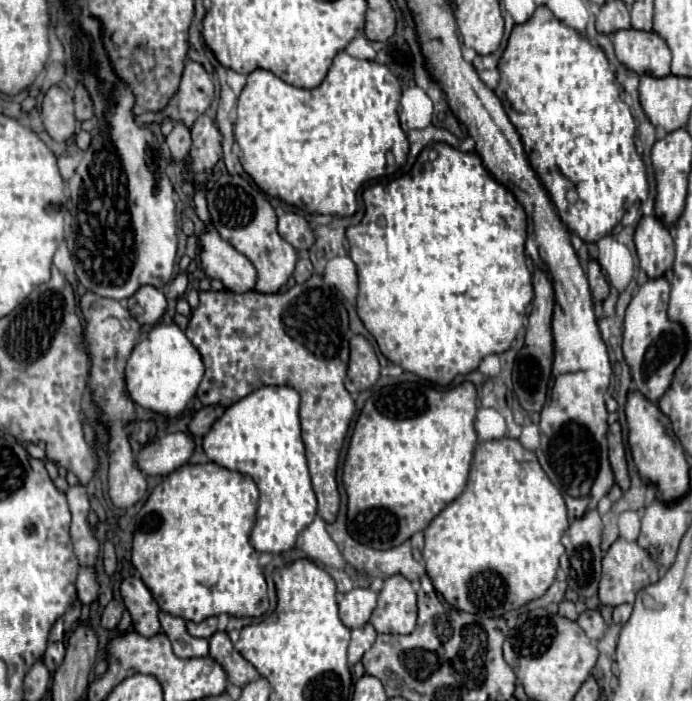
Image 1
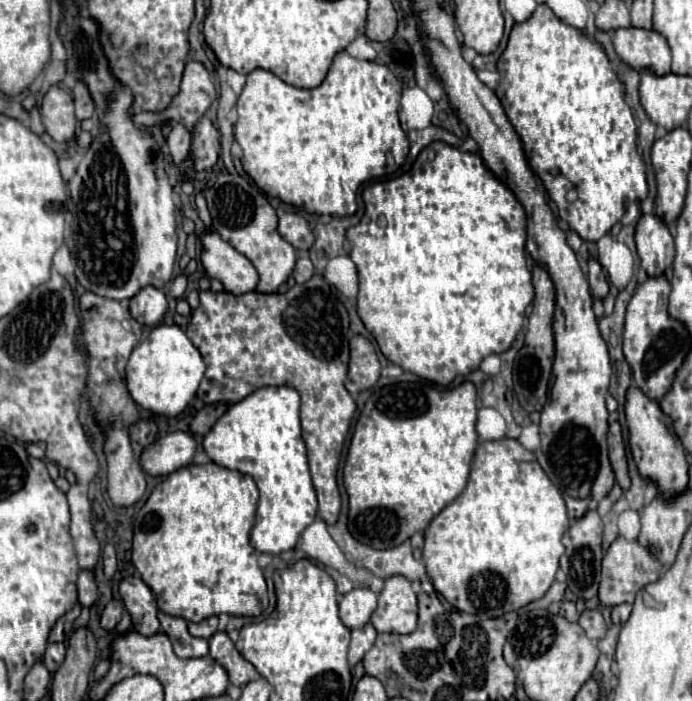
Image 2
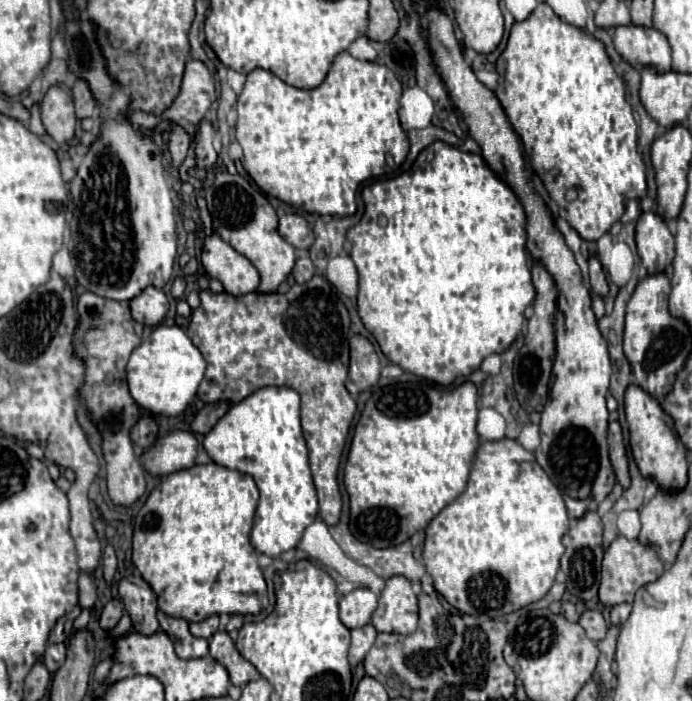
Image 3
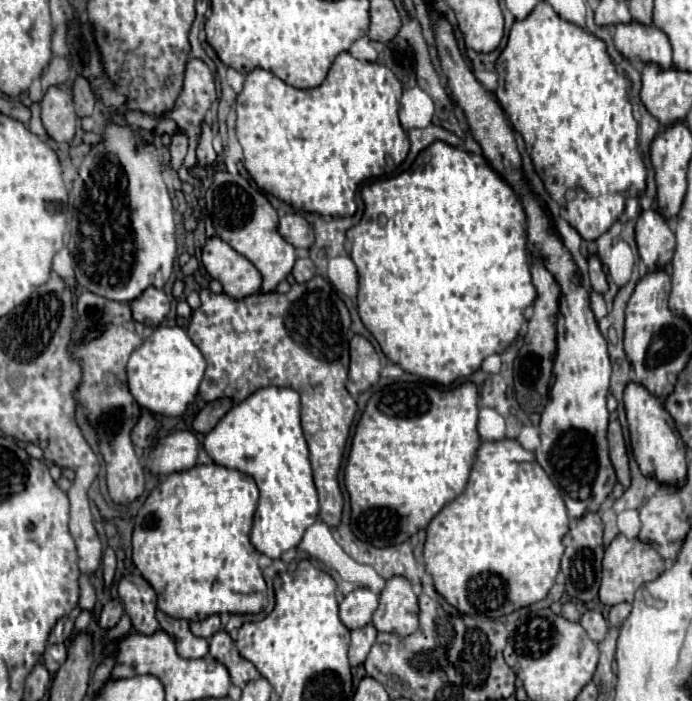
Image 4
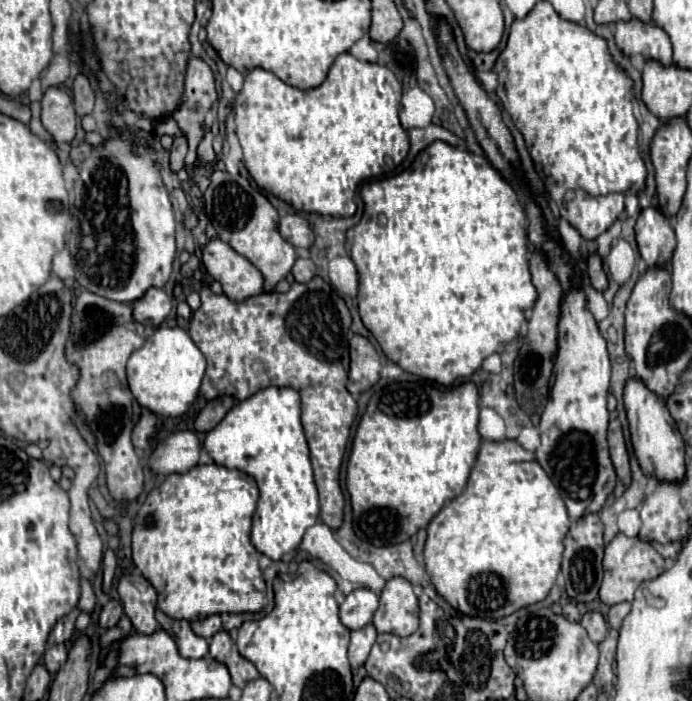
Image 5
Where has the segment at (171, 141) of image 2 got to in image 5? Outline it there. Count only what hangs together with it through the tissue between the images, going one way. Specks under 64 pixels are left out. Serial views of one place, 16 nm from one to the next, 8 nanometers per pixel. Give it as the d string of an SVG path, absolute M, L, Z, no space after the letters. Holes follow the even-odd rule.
M176 136L170 148L170 168L178 172L184 166L184 156L188 152L188 140L186 136Z

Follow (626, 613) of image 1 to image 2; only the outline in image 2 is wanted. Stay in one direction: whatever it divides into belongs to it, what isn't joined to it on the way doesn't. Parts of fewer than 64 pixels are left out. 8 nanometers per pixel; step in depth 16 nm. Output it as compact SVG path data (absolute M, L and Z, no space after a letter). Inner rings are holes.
M630 604L614 606L614 610L612 610L612 622L614 622L614 624L624 624L624 622L628 620L630 612L632 612L632 606L630 606Z

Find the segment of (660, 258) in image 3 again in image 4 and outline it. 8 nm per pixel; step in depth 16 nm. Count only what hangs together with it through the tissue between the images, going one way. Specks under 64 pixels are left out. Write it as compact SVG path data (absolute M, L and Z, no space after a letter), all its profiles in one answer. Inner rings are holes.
M654 210L640 214L636 222L638 254L650 272L664 270L674 256L674 234L668 222Z

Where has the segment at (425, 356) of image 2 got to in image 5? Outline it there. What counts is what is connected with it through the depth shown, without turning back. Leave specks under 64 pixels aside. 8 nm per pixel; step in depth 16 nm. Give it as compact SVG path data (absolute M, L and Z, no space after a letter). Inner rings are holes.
M434 142L426 150L422 150L414 164L398 176L376 180L364 184L360 190L364 200L364 216L362 220L348 230L346 238L350 242L350 258L354 260L360 274L360 292L358 292L358 312L364 326L374 334L386 358L398 364L402 370L422 376L426 380L438 382L442 386L450 386L460 376L472 376L484 358L496 352L504 352L506 344L512 342L520 326L524 322L524 312L536 302L536 288L530 278L528 268L528 246L526 246L526 214L518 200L514 188L490 166L484 156L472 154L468 150L458 150L446 142Z

